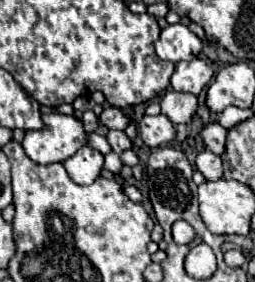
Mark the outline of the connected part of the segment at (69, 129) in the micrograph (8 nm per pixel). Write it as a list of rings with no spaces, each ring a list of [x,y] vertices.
[[[49,113],[41,117],[45,125],[51,125],[43,131],[27,131],[23,139],[25,155],[35,163],[63,163],[69,159],[79,147],[83,147],[85,131],[79,119],[61,115],[61,113]]]

